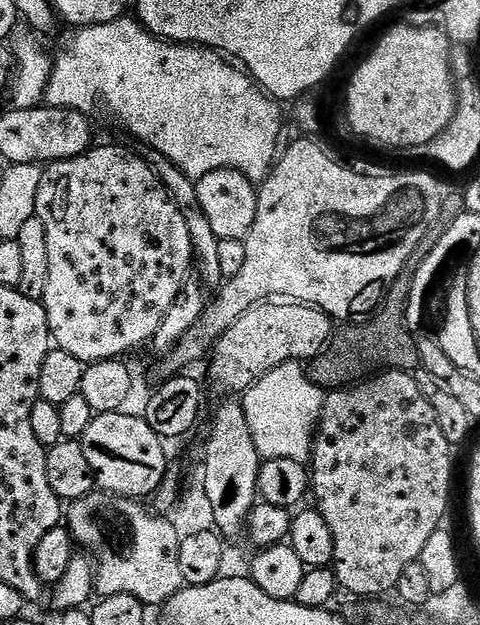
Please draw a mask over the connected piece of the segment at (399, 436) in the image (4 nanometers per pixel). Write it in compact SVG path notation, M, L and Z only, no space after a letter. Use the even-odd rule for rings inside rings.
M390 370L376 375L355 386L346 386L343 390L331 390L325 395L325 403L321 406L321 417L315 427L313 449L311 451L311 498L314 498L315 509L327 520L327 528L331 528L331 536L335 540L333 565L331 567L337 576L337 585L342 591L350 590L353 594L373 594L369 596L385 596L397 585L399 576L403 576L403 568L418 561L431 536L436 530L442 529L445 513L449 510L449 493L453 490L453 454L447 436L443 436L443 428L439 428L435 408L419 392L419 384L412 373L400 370Z

